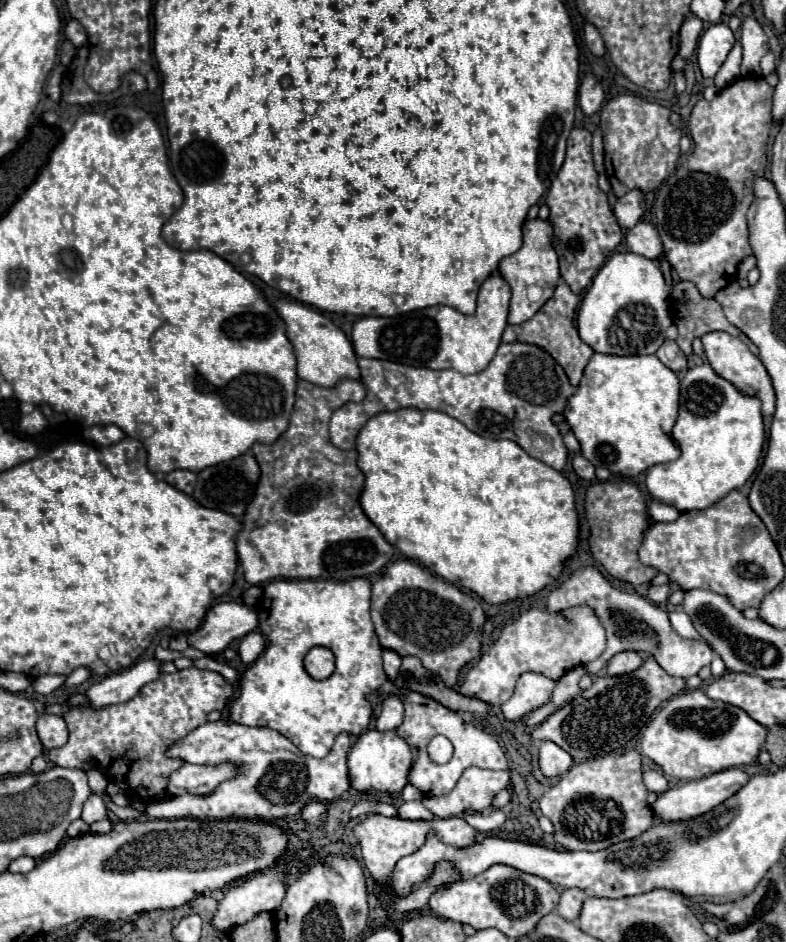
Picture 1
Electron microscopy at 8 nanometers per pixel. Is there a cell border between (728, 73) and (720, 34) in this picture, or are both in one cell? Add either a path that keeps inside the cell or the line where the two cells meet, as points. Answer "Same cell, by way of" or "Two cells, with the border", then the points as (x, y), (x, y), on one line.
Two cells, with the border (711, 80), (718, 74), (720, 67), (728, 58), (728, 53), (732, 50), (737, 38)

